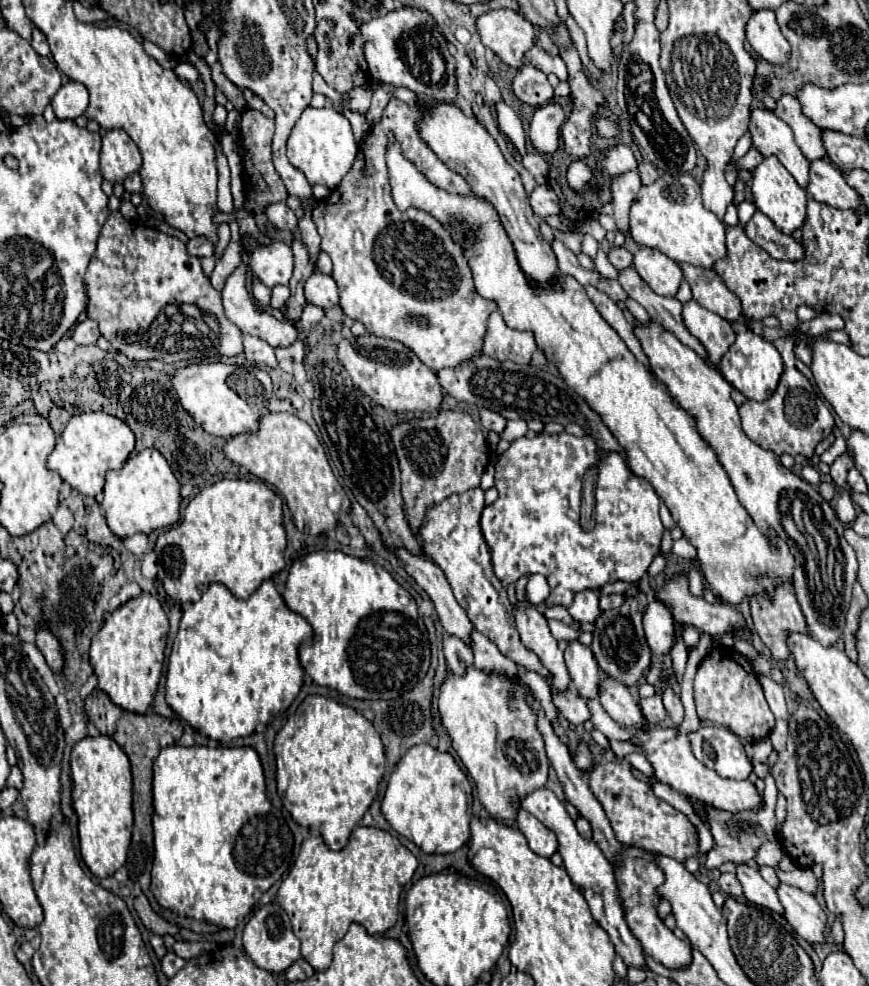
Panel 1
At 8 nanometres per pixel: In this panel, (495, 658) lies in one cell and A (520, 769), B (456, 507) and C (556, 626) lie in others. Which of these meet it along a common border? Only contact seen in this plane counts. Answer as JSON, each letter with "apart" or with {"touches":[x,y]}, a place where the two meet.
{"A":{"touches":[496,674]},"B":{"touches":[498,648]},"C":"apart"}

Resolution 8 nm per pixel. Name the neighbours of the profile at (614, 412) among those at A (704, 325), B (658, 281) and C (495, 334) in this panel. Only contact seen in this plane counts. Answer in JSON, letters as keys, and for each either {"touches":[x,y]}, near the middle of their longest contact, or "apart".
{"A":"apart","B":"apart","C":{"touches":[518,328]}}

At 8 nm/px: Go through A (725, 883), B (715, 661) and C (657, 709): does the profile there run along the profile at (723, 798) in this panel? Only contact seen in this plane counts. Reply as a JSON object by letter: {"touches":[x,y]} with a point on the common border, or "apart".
{"A":"apart","B":{"touches":[693,687]},"C":{"touches":[654,725]}}

